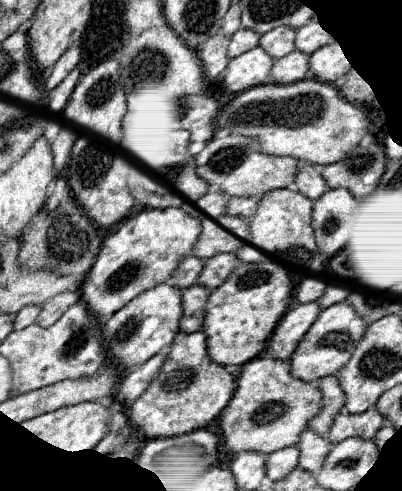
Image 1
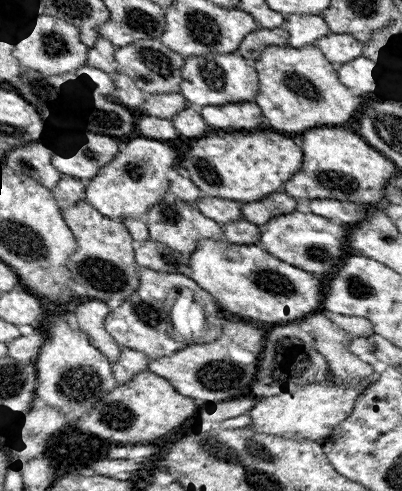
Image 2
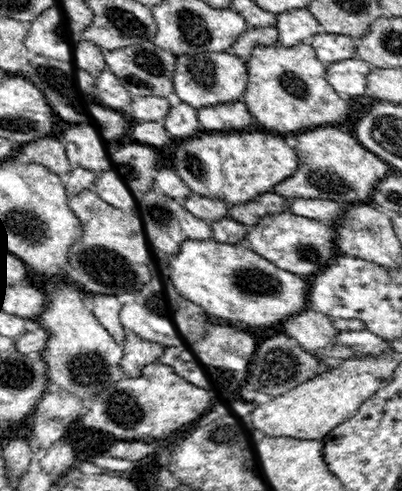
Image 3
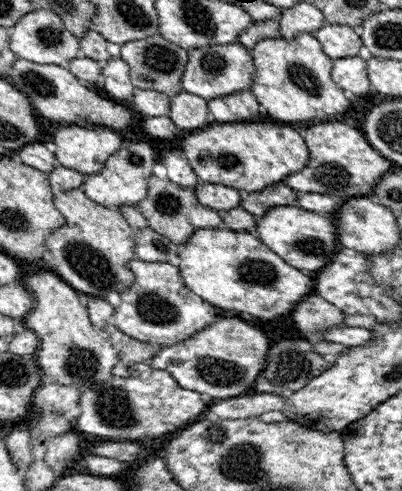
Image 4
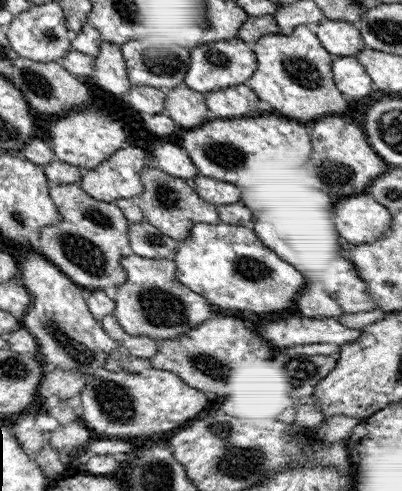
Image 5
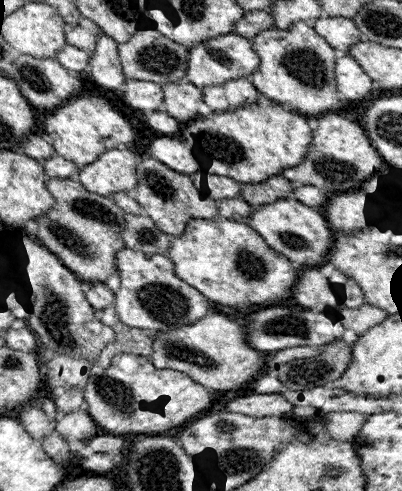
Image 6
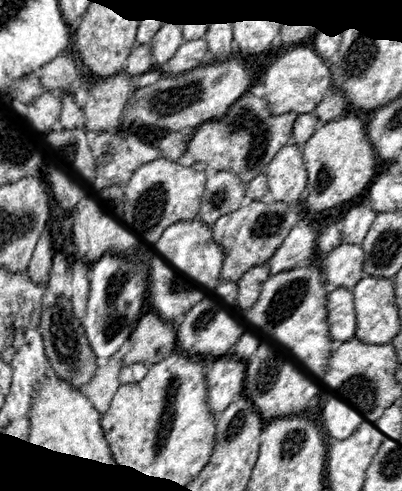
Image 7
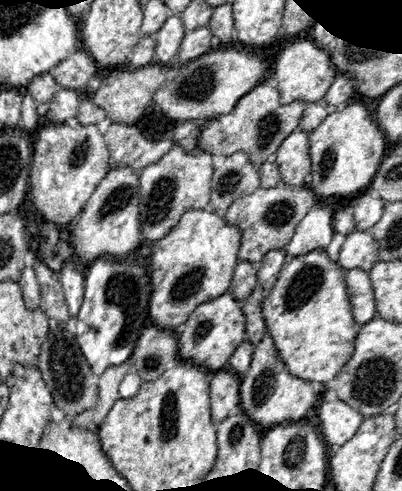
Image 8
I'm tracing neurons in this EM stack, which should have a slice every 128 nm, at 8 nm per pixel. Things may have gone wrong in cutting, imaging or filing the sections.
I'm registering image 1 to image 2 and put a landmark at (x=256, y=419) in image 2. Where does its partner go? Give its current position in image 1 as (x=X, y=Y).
(x=36, y=171)

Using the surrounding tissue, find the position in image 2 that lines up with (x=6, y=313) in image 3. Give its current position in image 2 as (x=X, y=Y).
(x=0, y=316)

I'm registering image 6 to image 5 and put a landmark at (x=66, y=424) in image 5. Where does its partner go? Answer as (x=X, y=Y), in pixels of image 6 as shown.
(x=66, y=424)

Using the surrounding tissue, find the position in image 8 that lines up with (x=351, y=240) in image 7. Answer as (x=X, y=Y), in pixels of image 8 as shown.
(x=359, y=225)

